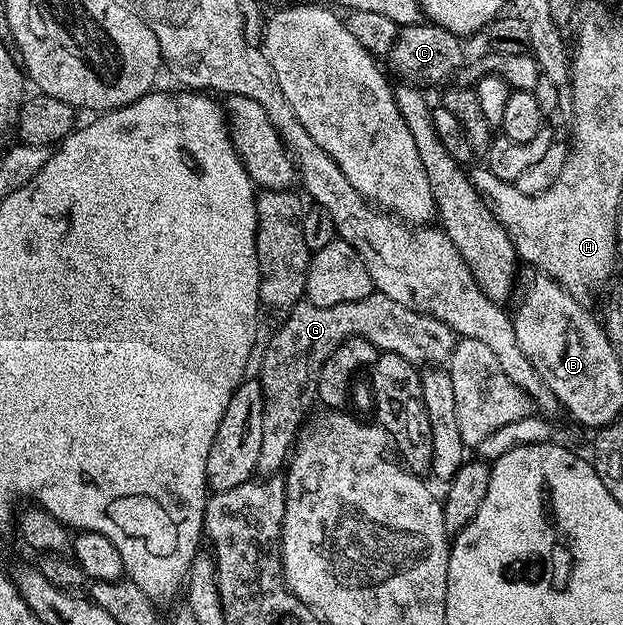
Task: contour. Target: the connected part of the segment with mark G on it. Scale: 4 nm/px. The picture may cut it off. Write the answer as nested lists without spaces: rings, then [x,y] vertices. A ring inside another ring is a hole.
[[[377,292],[352,304],[332,304],[332,308],[320,308],[303,300],[275,330],[278,331],[275,332],[274,339],[271,340],[270,347],[262,358],[262,374],[260,373],[264,396],[264,432],[260,435],[257,473],[262,476],[277,475],[287,465],[294,448],[295,437],[311,413],[310,405],[315,405],[316,402],[314,381],[318,379],[322,365],[330,359],[332,352],[336,352],[339,344],[349,338],[363,338],[378,351],[402,356],[404,360],[415,364],[446,364],[449,363],[456,341],[454,331],[445,326],[439,318],[429,314],[417,314],[412,308],[404,308],[404,304],[396,304],[396,300],[388,300],[388,296]]]

